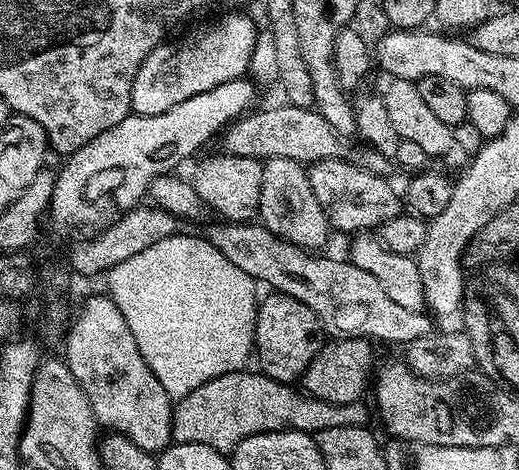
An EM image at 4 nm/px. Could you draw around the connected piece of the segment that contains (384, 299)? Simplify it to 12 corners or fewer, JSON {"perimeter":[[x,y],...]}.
{"perimeter":[[260,222],[207,239],[329,338],[404,346],[435,332],[367,270],[306,252]]}

